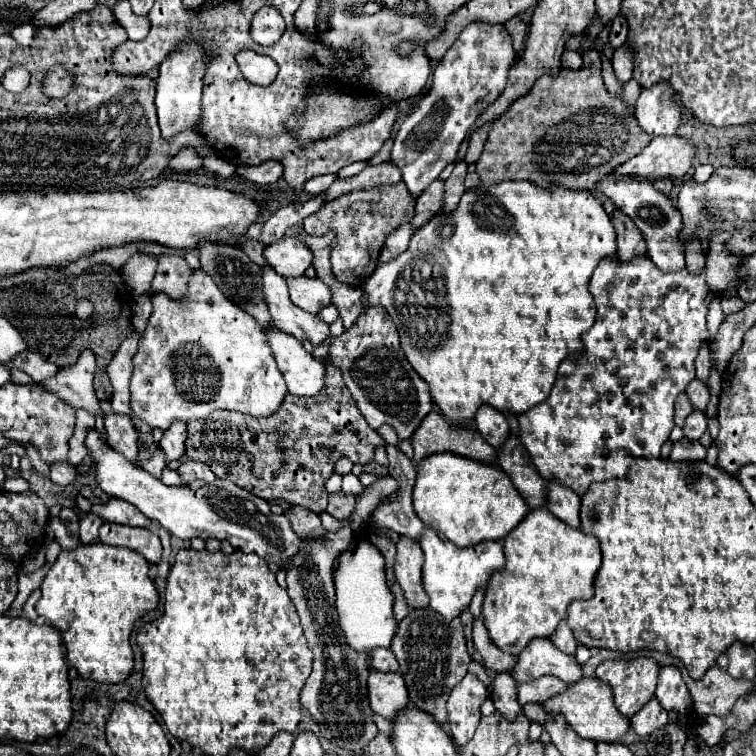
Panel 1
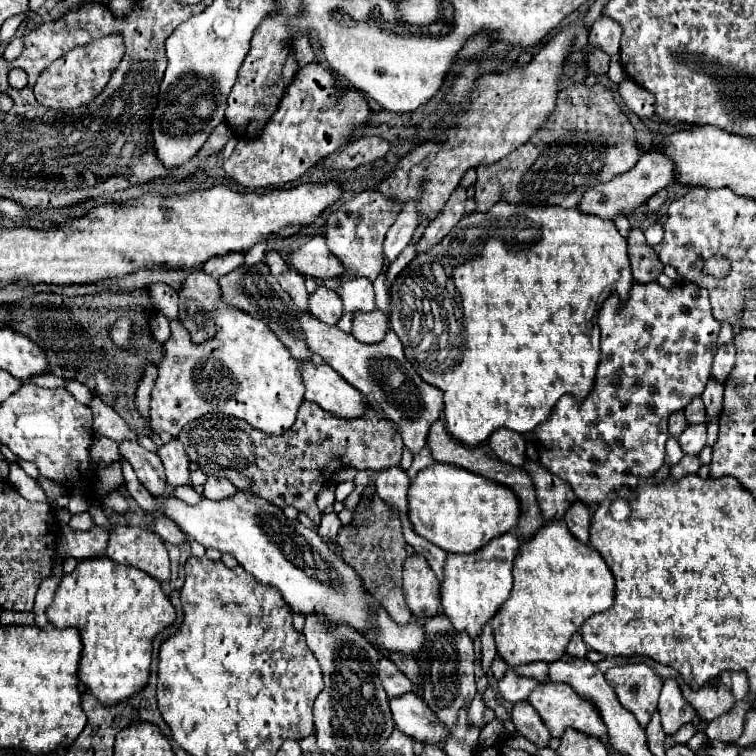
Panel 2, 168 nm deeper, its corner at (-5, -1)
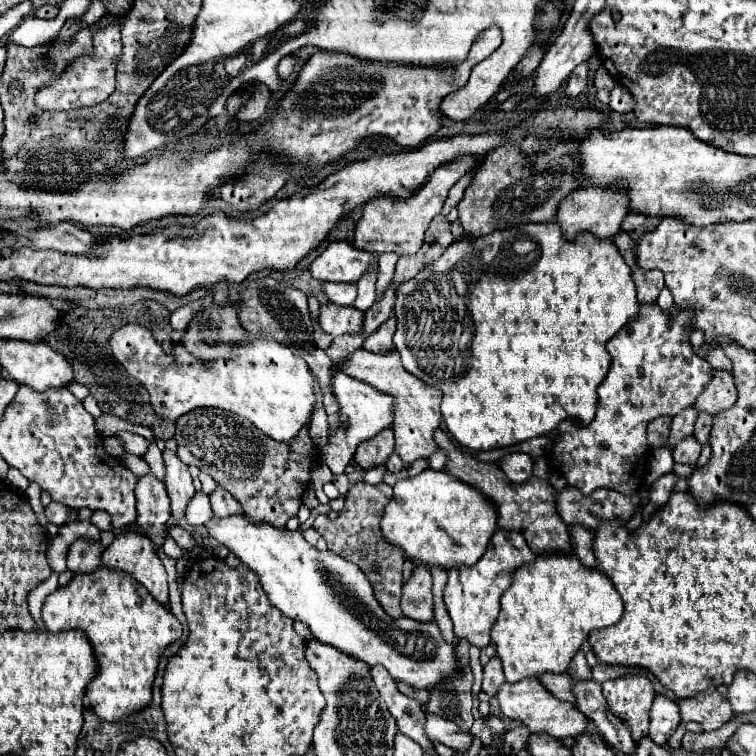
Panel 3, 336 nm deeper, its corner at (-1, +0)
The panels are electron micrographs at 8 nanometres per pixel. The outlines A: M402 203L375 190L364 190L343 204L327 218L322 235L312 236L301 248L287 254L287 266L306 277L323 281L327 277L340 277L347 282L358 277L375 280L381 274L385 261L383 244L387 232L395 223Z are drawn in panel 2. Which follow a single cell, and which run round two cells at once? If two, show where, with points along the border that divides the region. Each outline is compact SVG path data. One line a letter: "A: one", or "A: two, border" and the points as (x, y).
A: two, border (323, 234), (328, 249), (342, 266), (340, 276)

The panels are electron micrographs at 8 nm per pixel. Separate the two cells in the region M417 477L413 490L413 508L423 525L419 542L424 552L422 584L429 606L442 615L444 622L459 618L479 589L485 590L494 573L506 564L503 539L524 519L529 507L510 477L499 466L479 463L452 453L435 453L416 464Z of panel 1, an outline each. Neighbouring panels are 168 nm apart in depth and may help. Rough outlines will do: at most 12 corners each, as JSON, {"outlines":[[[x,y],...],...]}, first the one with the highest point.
{"outlines":[[[416,464],[413,508],[456,547],[503,540],[529,507],[499,466]],[[425,526],[422,584],[444,622],[506,564],[503,540],[456,547]]]}

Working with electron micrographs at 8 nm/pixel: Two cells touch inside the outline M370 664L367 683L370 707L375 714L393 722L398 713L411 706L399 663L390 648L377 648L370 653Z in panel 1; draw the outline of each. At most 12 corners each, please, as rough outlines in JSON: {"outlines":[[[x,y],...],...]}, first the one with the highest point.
{"outlines":[[[390,648],[370,653],[371,668],[378,672],[399,672]],[[370,668],[372,711],[392,722],[411,706],[399,672]]]}

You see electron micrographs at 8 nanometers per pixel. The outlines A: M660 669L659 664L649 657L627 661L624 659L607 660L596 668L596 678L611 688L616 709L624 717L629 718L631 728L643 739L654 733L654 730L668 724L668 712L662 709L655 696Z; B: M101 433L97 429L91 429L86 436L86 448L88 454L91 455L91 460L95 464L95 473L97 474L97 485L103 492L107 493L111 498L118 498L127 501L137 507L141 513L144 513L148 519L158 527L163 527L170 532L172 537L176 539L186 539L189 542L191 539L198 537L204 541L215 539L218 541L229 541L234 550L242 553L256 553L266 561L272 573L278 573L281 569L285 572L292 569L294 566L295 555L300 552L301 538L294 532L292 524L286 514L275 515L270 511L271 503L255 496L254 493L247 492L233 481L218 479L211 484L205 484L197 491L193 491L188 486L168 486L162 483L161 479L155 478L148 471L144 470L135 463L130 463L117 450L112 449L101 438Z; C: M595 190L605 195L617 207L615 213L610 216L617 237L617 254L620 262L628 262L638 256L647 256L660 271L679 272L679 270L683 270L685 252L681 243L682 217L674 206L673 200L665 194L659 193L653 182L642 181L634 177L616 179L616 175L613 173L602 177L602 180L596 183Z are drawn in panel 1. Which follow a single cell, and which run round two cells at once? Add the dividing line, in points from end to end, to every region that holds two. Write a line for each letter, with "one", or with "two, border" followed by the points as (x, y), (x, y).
A: two, border (654, 697), (648, 700), (629, 718)
B: one
C: two, border (617, 210), (621, 210), (641, 232), (647, 255)

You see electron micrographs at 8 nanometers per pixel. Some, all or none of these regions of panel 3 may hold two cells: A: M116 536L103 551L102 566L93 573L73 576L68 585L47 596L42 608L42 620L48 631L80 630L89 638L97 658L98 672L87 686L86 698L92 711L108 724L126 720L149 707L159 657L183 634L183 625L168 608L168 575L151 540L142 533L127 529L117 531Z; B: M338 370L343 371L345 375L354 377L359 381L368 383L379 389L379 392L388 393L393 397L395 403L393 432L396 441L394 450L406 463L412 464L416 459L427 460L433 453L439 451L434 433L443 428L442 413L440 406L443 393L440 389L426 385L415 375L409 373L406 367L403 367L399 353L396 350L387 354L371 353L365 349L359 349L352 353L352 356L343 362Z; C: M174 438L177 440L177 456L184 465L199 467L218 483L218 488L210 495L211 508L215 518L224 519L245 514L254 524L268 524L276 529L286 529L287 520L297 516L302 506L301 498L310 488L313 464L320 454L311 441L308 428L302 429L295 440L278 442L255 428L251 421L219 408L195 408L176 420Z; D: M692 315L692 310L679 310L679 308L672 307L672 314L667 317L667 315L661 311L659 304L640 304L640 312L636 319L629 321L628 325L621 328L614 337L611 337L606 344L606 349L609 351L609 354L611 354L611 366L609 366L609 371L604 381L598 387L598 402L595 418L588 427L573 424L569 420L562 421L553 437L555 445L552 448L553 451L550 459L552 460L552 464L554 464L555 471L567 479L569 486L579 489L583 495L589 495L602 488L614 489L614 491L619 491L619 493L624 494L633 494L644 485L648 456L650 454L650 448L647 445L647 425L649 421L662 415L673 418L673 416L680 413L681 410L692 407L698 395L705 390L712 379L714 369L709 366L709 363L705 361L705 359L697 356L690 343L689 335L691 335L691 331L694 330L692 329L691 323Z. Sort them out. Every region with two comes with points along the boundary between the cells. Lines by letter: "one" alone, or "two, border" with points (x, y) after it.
A: two, border (101, 566), (127, 572), (160, 604), (167, 606)
B: one
C: two, border (218, 486), (222, 486), (239, 503), (244, 513)
D: one

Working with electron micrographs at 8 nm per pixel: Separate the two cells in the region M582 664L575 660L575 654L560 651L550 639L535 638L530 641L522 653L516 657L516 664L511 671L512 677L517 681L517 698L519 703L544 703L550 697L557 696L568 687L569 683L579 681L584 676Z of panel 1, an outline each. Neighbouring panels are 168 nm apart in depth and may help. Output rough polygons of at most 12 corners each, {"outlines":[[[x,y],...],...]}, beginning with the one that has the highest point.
{"outlines":[[[535,638],[517,655],[517,684],[554,675],[569,684],[585,677],[575,654]],[[554,675],[517,684],[517,698],[544,703],[566,690],[568,684]]]}

